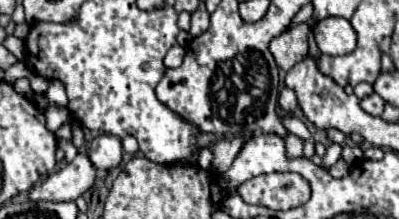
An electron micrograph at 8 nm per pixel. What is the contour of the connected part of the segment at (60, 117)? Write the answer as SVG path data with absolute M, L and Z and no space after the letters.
M53 106L53 108L47 108L47 110L45 110L45 118L47 118L47 128L49 128L53 134L57 134L57 130L71 120L71 114L69 114L69 110L55 108L55 106Z

